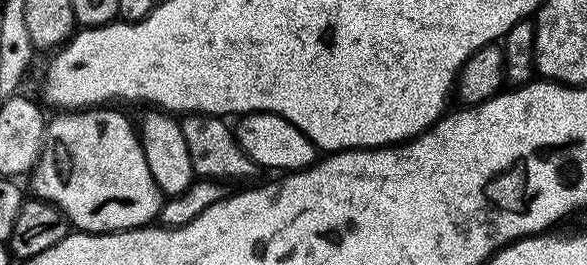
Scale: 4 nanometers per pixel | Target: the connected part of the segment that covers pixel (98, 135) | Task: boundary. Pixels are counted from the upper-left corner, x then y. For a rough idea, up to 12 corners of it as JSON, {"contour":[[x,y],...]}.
{"contour":[[114,108],[58,116],[33,175],[83,234],[149,227],[164,195]]}

